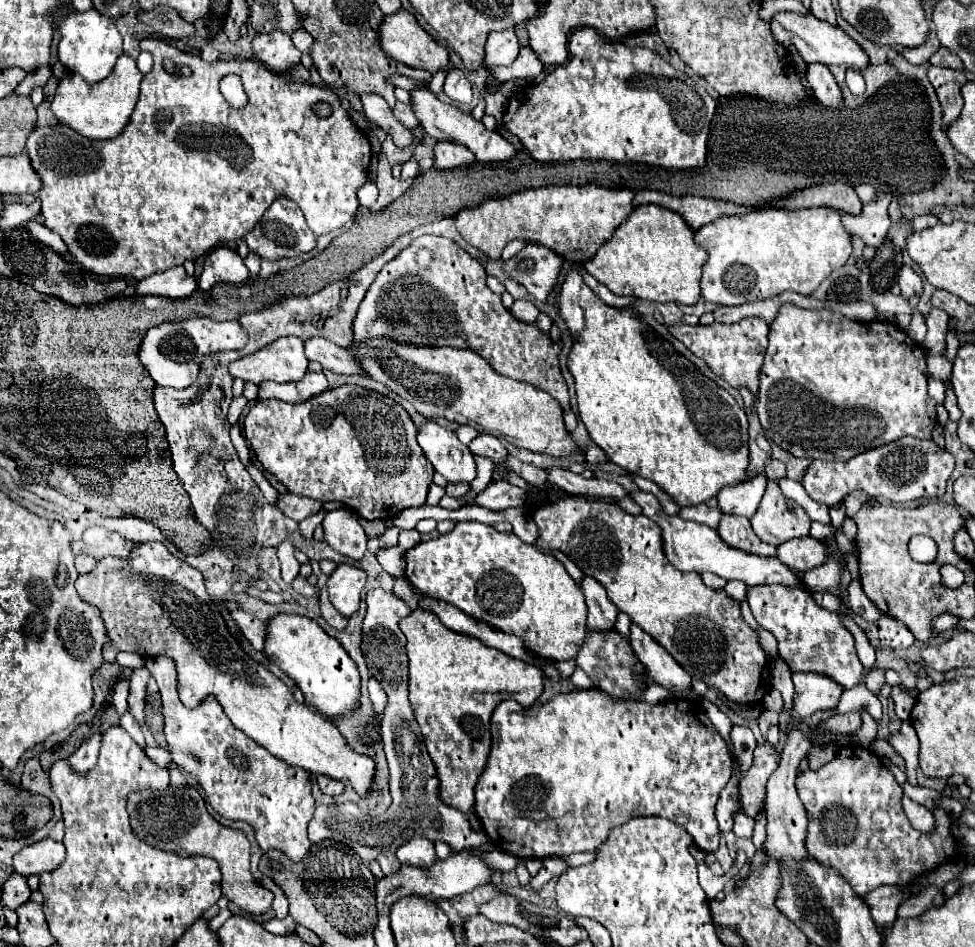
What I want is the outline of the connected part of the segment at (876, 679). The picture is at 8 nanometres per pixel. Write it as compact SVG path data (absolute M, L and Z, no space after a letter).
M870 670L868 676L866 676L866 688L872 692L872 694L880 694L880 688L884 684L884 670Z

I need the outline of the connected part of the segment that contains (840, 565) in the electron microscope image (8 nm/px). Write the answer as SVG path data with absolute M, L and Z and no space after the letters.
M822 540L822 544L828 548L828 560L822 568L812 568L804 572L804 584L812 592L830 592L842 600L842 574L846 572L846 556L838 546L832 546L832 542Z

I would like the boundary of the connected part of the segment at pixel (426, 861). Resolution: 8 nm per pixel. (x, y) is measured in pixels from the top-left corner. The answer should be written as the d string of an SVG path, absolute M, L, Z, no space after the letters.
M412 838L408 842L404 842L398 852L396 858L402 864L414 866L414 868L432 868L432 864L436 864L438 856L434 852L434 842L428 838Z

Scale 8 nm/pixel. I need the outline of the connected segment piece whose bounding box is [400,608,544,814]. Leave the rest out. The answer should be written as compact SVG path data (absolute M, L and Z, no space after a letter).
M416 608L410 616L400 620L400 630L404 632L408 644L408 662L410 662L410 684L408 700L412 704L416 722L424 736L430 758L440 776L440 796L446 804L462 810L464 814L474 804L474 786L484 772L488 754L490 754L490 716L502 700L516 700L522 706L532 706L534 700L542 694L542 672L522 660L510 658L508 654L482 644L474 636L464 636L448 630L440 618L424 608Z

